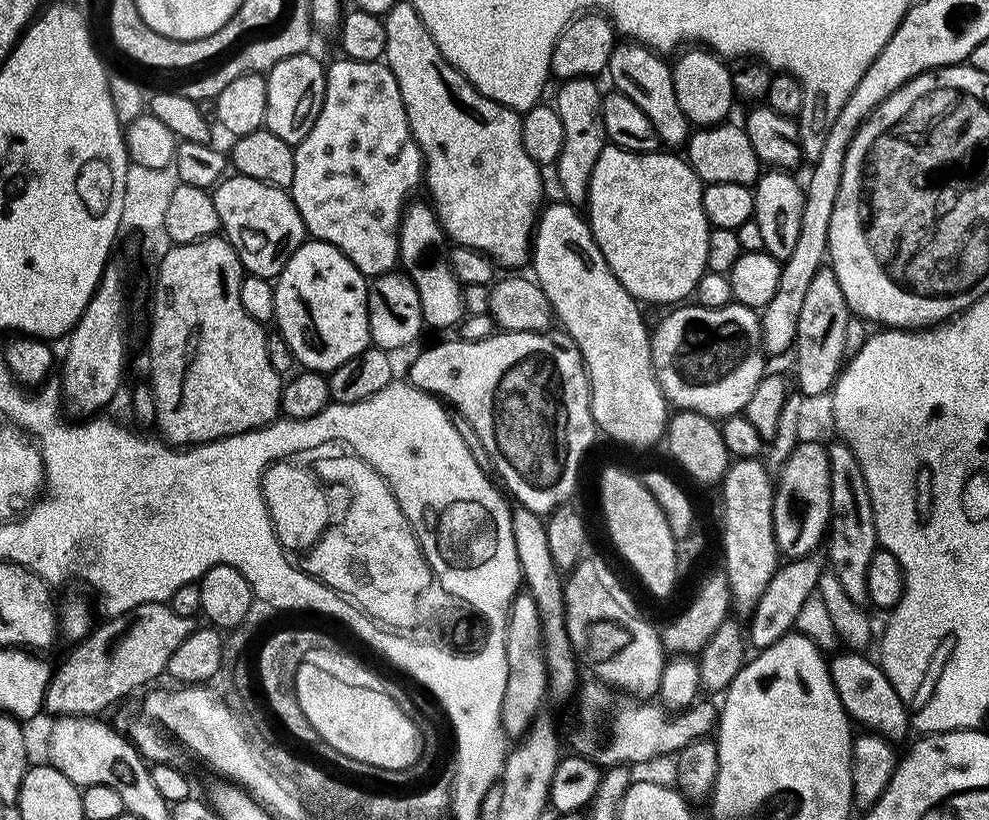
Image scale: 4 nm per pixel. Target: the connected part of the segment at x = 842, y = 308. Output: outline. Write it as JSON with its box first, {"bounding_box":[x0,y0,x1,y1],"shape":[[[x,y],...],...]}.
{"bounding_box":[796,266,852,397],"shape":[[[831,266],[820,268],[810,284],[799,318],[796,355],[798,354],[798,384],[803,397],[830,394],[846,364],[848,341],[851,339],[852,311],[840,282]]]}

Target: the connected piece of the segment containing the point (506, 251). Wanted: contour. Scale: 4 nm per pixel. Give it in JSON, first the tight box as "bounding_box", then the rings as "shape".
{"bounding_box":[384,36,545,269],"shape":[[[394,36],[392,46],[386,46],[384,60],[402,90],[412,136],[424,155],[426,189],[432,195],[430,200],[444,235],[453,245],[489,256],[501,269],[523,269],[520,267],[534,256],[538,209],[545,200],[544,180],[540,177],[542,169],[530,154],[526,154],[526,146],[522,146],[524,122],[521,113],[486,98],[468,80],[454,84],[454,94],[460,94],[460,104],[456,104],[452,92],[448,92],[446,86],[444,90],[440,88],[438,72],[432,72],[434,80],[430,80],[430,72],[406,72],[406,50],[394,50]]]}

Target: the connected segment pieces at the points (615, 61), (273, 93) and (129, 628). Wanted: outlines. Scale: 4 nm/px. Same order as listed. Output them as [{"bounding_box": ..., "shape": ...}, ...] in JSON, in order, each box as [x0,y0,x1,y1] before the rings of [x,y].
[{"bounding_box":[607,42,694,150],"shape":[[[620,42],[617,43],[608,63],[607,75],[612,76],[611,87],[626,94],[626,98],[630,98],[630,102],[635,102],[642,109],[642,114],[650,118],[651,125],[658,132],[661,145],[668,150],[680,150],[687,145],[694,127],[687,120],[686,114],[682,114],[678,93],[674,90],[672,64],[664,60],[667,59],[661,53],[653,52],[651,48],[646,48],[642,44]]]},{"bounding_box":[265,53,327,147],"shape":[[[313,53],[302,54],[280,62],[267,73],[267,118],[265,129],[296,147],[314,128],[325,102],[327,69]]]},{"bounding_box":[44,604,198,717],"shape":[[[168,604],[138,606],[124,616],[111,617],[95,629],[86,640],[79,641],[72,657],[55,669],[44,712],[59,717],[99,717],[107,708],[127,698],[131,692],[152,684],[167,673],[170,658],[178,654],[178,646],[198,630],[188,616],[175,612]]]}]

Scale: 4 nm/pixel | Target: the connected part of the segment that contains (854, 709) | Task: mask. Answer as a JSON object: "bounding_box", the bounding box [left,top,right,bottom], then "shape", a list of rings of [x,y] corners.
{"bounding_box":[830,650,910,742],"shape":[[[851,650],[841,651],[833,655],[830,660],[832,681],[840,695],[840,701],[844,703],[849,717],[857,725],[860,724],[865,733],[873,736],[881,736],[883,740],[897,742],[904,740],[910,733],[910,717],[908,708],[898,698],[898,690],[890,682],[890,678],[884,673],[883,667],[872,660],[867,660],[867,655]]]}

